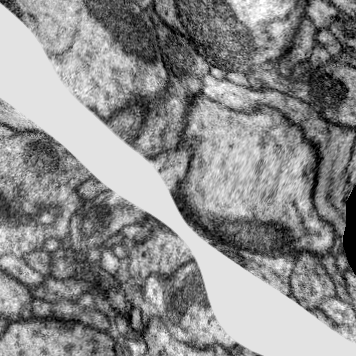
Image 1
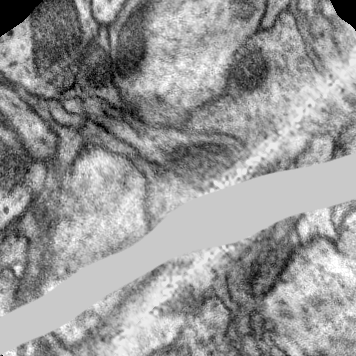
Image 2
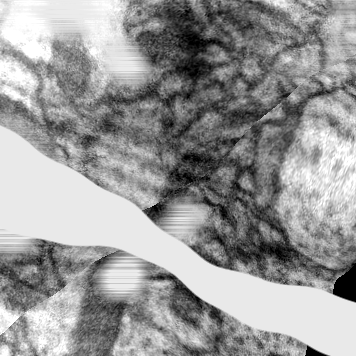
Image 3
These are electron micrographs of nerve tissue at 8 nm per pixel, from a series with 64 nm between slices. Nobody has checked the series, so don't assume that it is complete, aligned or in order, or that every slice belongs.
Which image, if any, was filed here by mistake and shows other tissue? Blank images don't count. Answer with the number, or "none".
none

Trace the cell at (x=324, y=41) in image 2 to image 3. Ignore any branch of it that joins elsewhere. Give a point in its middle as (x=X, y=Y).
(x=320, y=4)

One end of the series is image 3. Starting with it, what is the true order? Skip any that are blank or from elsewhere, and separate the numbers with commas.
3, 1, 2

